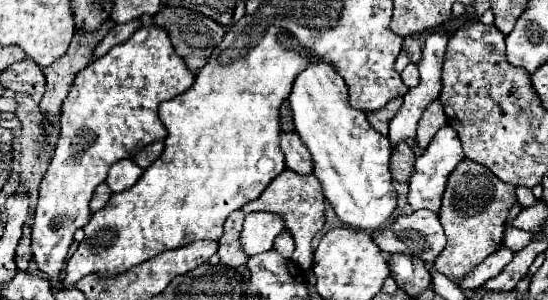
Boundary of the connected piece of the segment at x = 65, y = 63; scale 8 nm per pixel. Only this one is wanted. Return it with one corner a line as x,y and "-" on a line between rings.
107,19
105,25
101,25
95,33
75,33
67,53
43,69
47,77
47,89
39,107
49,121
57,121
55,117
61,113
61,103
67,97
75,75
89,65
93,47
107,35
113,25
115,23

